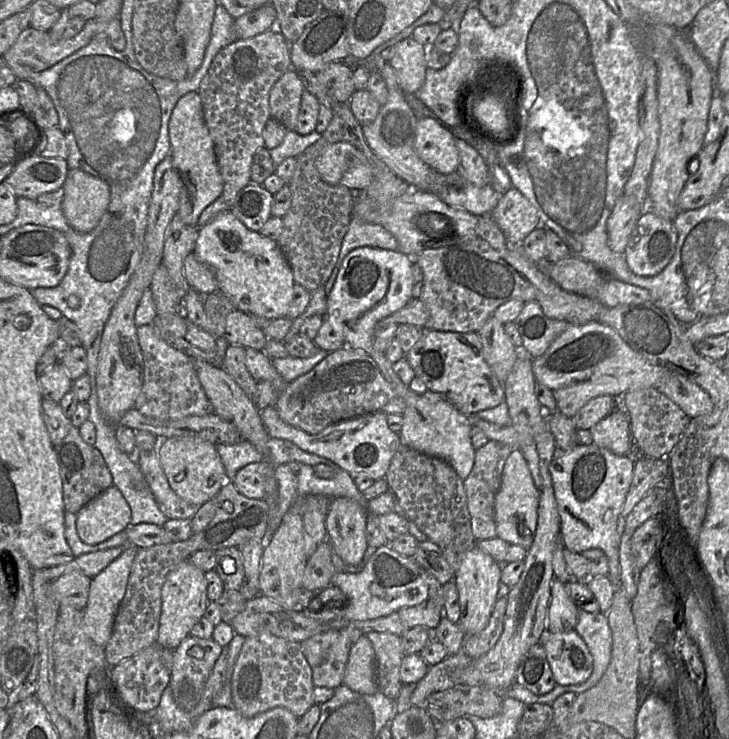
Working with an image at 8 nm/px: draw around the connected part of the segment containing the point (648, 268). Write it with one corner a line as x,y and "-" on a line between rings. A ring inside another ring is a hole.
646,209
638,218
624,251
629,269
645,277
661,273
672,260
677,241
672,222

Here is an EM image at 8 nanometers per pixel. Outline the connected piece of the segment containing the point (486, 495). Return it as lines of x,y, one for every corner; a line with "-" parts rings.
489,440
484,446
475,450
473,468
463,481
463,485
467,497
472,533
476,540
497,537
494,516
495,497
501,484
505,462
512,451
513,449
510,446
495,440

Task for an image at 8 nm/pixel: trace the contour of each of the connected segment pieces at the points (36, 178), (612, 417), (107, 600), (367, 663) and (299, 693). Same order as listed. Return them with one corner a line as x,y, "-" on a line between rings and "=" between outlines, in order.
25,154
9,164
12,172
3,182
19,197
32,200
58,190
68,175
65,159
=
622,404
605,419
589,429
592,443
610,450
618,456
635,456
631,424
=
128,546
120,556
91,578
88,600
83,611
83,630
96,645
103,648
106,647
111,637
114,619
125,595
131,566
138,550
138,547
=
365,635
350,649
343,685
360,694
374,694
378,691
376,655
372,643
=
268,630
245,637
229,684
232,707
245,717
284,707
300,718
314,704
312,670
302,653
301,645
277,637

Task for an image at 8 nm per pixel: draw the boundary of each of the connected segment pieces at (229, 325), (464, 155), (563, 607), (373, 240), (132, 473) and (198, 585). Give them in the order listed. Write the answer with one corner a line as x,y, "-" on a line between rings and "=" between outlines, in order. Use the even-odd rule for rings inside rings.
235,309
226,315
223,335
229,346
237,345
262,351
269,339
249,314
=
456,138
456,147
459,151
460,161
457,173
467,181
477,185
490,185
489,169
477,150
468,142
=
554,578
548,607
548,630
551,633
574,630
578,622
578,607
569,596
565,583
=
352,218
348,231
343,238
337,262
328,281
325,283
326,296
332,290
345,256
350,251
360,247
373,247
396,251
398,250
398,243
396,238
381,225
369,224
358,218
=
95,378
91,381
90,412
97,431
95,448
102,454
105,463
112,475
112,486
117,488
131,510
130,525
150,523
163,526
168,518
161,512
144,479
144,476
135,461
134,456
126,454
116,440
116,426
110,424
102,415
98,406
=
189,560
181,562
168,573
161,588
161,614
156,642
174,650
189,636
193,626
204,616
209,604
205,573

